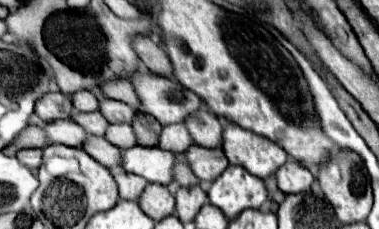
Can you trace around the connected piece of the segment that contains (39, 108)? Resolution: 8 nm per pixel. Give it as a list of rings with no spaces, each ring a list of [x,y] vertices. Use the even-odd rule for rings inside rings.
[[[48,92],[36,102],[36,116],[50,122],[58,118],[70,118],[72,102],[60,92]]]

